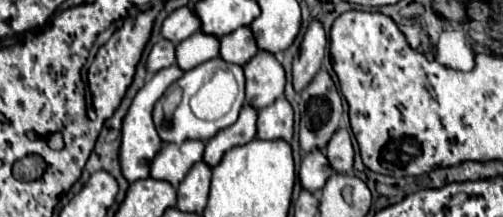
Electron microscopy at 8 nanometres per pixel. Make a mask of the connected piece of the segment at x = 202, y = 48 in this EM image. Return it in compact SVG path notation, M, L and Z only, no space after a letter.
M193 33L175 47L177 67L183 71L189 71L199 63L215 59L217 55L219 55L219 41L215 41L215 37L203 37L203 33Z

